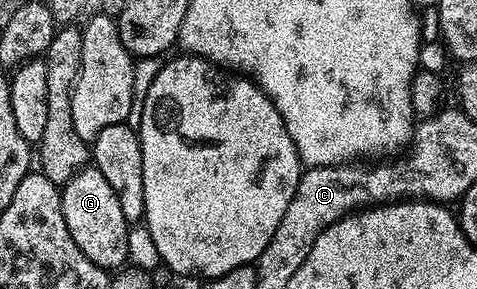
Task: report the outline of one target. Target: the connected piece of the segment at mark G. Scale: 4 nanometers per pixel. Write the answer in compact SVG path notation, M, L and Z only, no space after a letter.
M86 165L60 188L60 192L63 221L67 221L67 229L71 237L75 237L75 245L79 245L79 249L83 249L85 256L95 265L106 269L124 268L125 258L129 255L131 225L123 217L119 197L115 197L115 189L107 185L107 177L103 177L97 167Z

